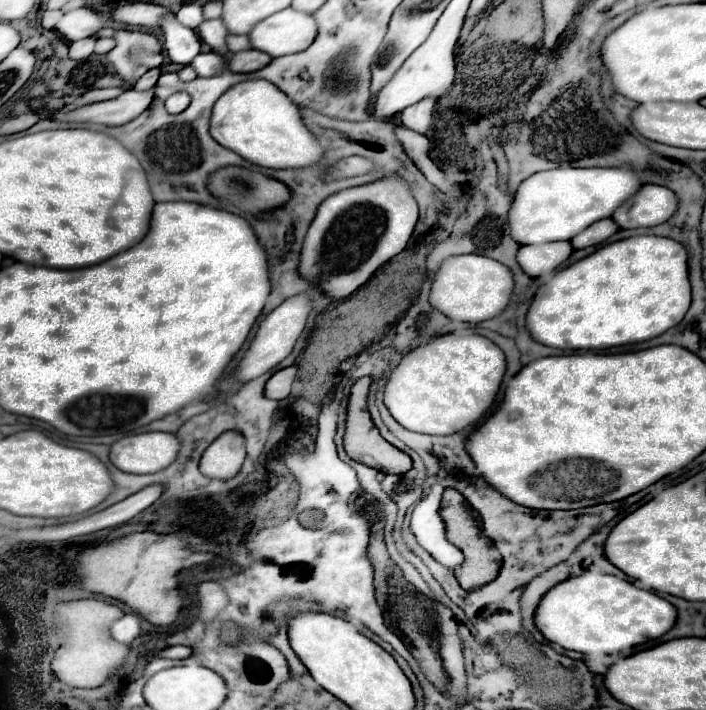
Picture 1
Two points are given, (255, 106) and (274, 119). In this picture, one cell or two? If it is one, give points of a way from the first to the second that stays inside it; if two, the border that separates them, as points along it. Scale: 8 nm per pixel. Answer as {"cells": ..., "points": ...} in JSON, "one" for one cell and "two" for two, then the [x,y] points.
{"cells":"one","points":[[265,109]]}

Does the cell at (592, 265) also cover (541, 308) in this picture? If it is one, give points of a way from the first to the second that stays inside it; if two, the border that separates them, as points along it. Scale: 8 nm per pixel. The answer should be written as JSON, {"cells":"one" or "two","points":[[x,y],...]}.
{"cells":"one","points":[[556,290]]}

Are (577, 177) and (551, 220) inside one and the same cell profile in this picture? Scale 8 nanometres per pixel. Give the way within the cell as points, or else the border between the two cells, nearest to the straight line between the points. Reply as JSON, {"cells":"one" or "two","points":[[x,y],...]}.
{"cells":"one","points":[[568,199]]}

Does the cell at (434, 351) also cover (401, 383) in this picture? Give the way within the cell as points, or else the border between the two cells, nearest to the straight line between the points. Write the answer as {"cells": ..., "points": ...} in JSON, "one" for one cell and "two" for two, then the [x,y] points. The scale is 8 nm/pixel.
{"cells":"one","points":[[408,375]]}

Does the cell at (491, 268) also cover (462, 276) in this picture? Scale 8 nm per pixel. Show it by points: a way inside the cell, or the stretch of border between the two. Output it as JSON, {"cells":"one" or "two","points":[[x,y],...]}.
{"cells":"one","points":[[476,275]]}

